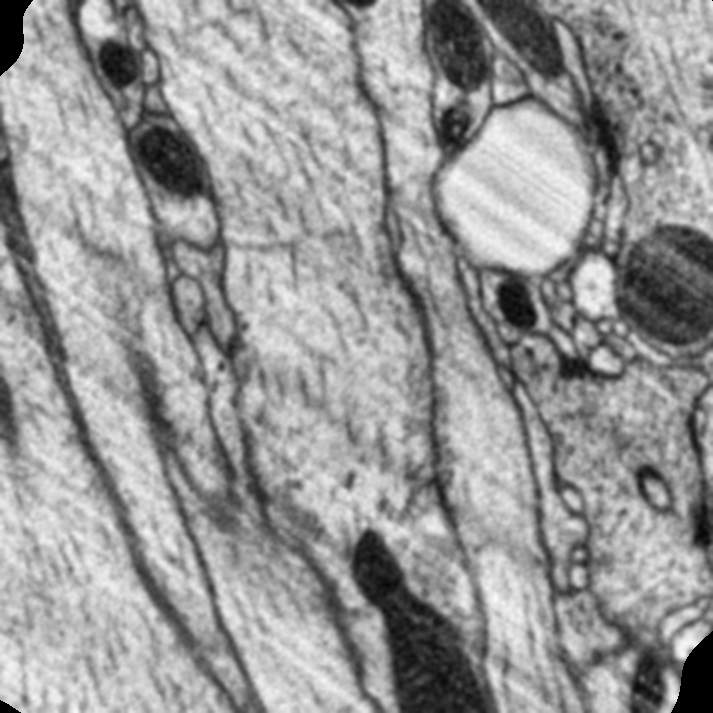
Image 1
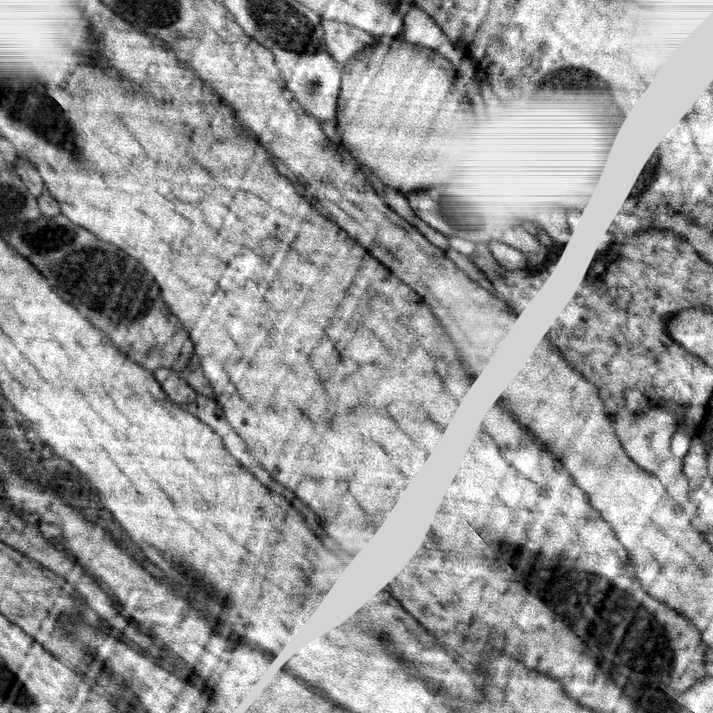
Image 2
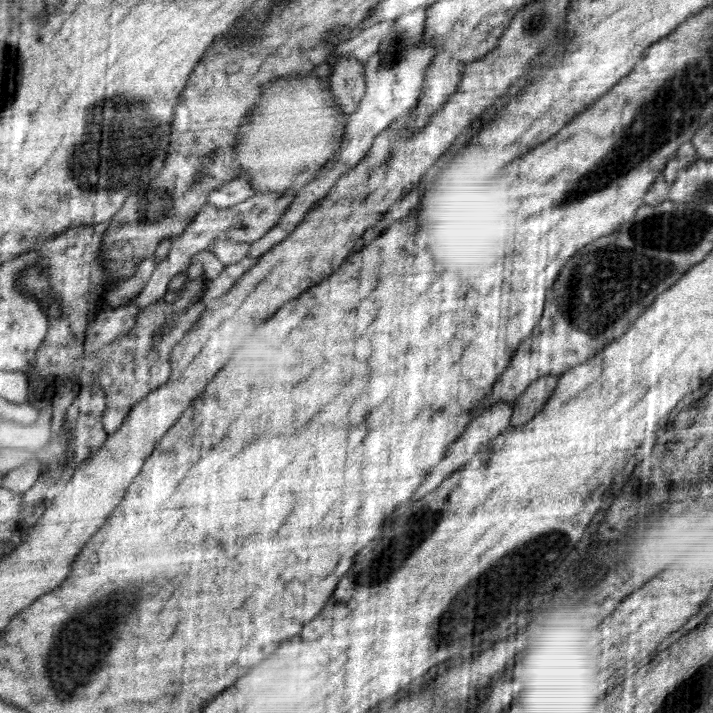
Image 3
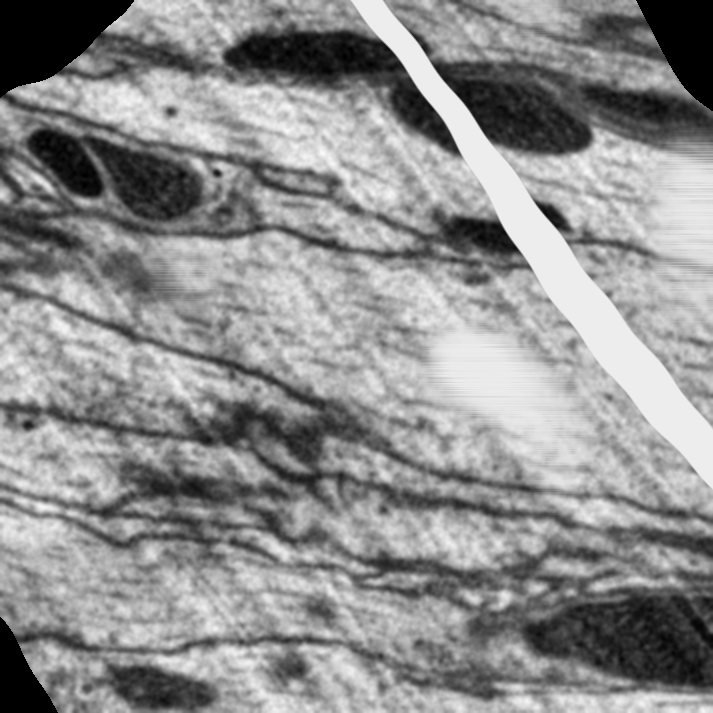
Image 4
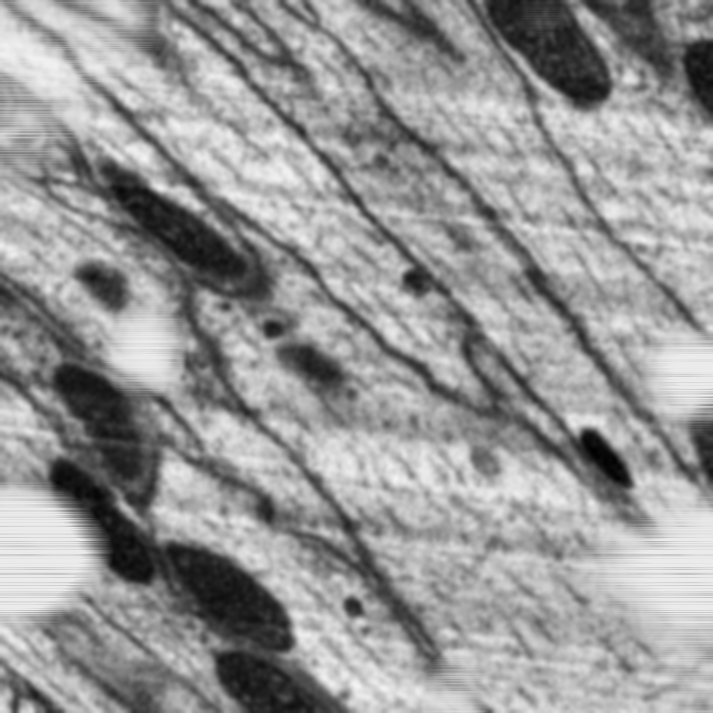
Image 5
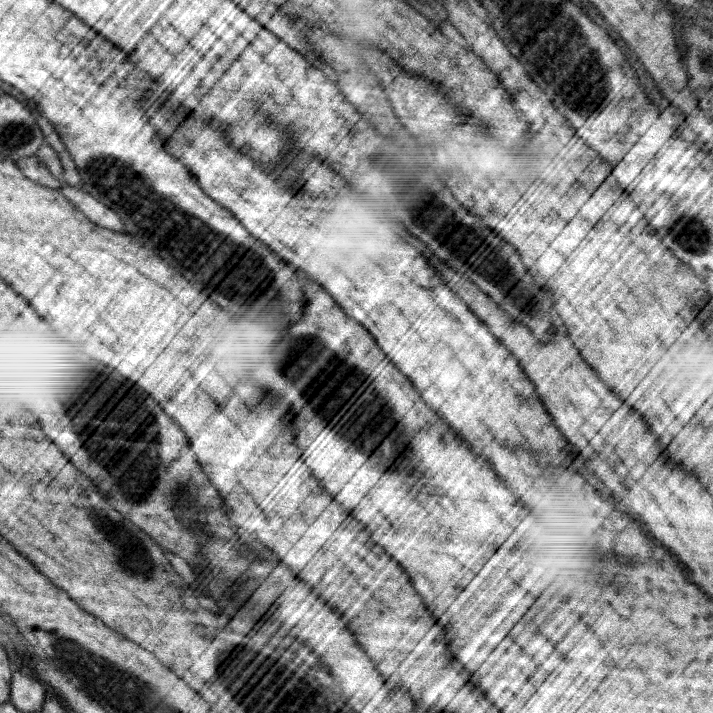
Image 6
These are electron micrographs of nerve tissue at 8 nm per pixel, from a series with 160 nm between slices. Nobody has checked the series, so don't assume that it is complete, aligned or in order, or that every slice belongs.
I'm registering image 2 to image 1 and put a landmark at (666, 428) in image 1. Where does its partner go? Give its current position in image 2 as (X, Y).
(665, 273)

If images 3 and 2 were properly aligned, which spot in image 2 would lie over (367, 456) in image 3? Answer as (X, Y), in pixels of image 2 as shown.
(338, 453)

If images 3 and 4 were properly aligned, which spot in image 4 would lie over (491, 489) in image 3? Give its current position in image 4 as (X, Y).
(387, 182)

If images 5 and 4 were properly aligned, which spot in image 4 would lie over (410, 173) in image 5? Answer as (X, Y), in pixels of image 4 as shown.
(216, 504)

